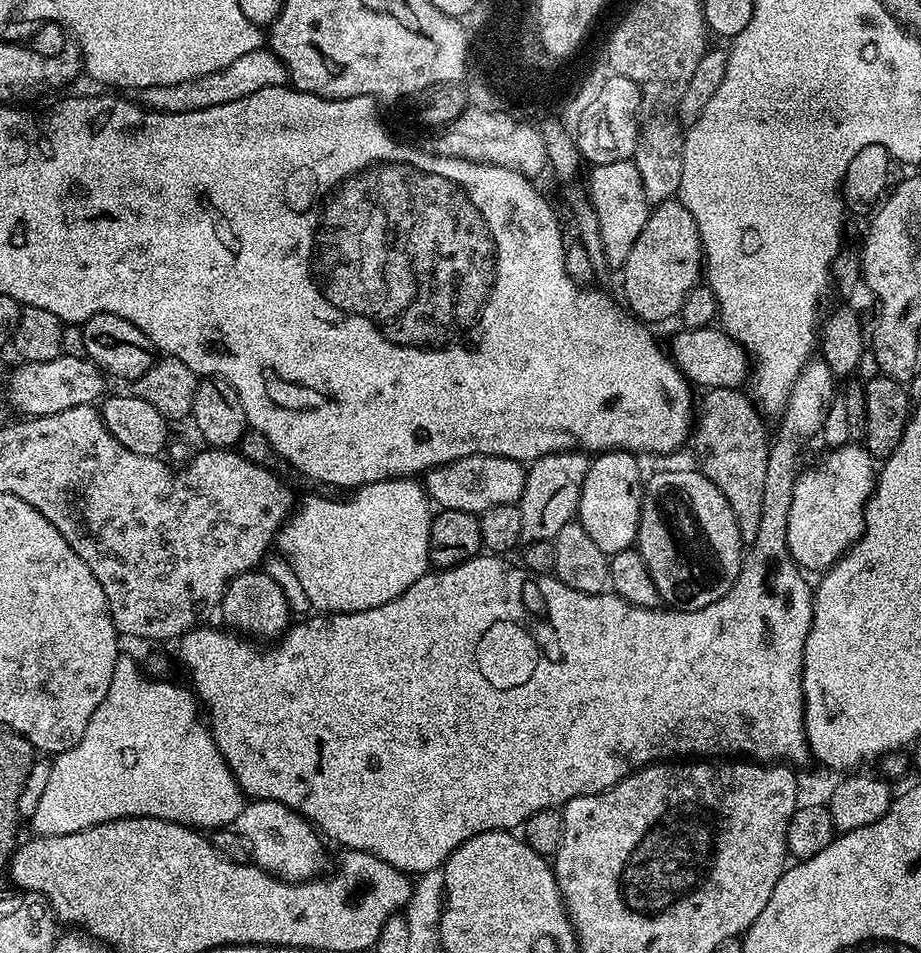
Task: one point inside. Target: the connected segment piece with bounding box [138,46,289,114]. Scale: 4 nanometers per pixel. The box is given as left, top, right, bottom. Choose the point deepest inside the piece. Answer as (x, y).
(261, 69)

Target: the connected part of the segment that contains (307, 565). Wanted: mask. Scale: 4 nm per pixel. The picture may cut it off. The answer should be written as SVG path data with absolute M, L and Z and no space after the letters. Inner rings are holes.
M412 478L379 480L355 489L353 500L327 500L312 496L295 509L294 515L276 535L279 555L298 574L313 609L320 614L361 612L397 600L403 592L429 571L428 535L433 509L423 483Z

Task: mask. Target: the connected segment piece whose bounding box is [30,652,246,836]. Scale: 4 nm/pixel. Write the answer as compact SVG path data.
M122 652L115 660L114 678L111 679L110 689L102 700L102 704L94 710L91 715L90 723L86 726L86 731L82 738L70 750L59 753L53 760L50 770L49 781L46 782L45 792L42 794L38 807L30 818L32 829L37 835L57 836L58 834L77 833L78 830L93 828L94 825L100 825L102 822L114 821L122 817L158 817L163 820L174 821L185 827L195 827L200 830L217 830L229 827L236 821L238 814L243 810L246 798L237 784L232 771L225 759L222 758L217 744L213 740L212 731L207 723L202 719L202 710L199 701L195 695L186 689L170 684L160 682L164 680L155 680L149 678L141 668L141 665L128 655L128 652Z

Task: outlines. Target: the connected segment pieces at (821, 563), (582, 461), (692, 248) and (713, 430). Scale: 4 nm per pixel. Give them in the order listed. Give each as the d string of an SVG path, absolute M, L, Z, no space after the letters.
M844 442L841 448L836 448L821 464L799 473L794 486L794 496L790 498L790 514L786 522L786 538L792 559L801 569L820 568L827 570L860 539L864 533L864 508L868 497L876 489L878 464L867 448L859 443Z
M555 452L531 461L527 465L528 477L520 495L520 513L522 514L521 541L536 544L539 540L551 542L556 539L562 526L573 523L580 510L580 487L588 473L590 460L585 453Z
M679 199L664 200L651 209L642 234L638 234L638 242L634 242L630 258L624 263L623 303L637 320L652 326L659 320L679 317L687 295L701 283L703 268L704 247L694 214Z
M710 388L703 395L704 401L701 404L699 401L698 419L690 436L690 449L696 455L695 467L722 490L722 498L726 498L730 510L734 510L741 541L749 545L758 538L758 526L762 522L770 432L764 429L765 417L747 391Z

